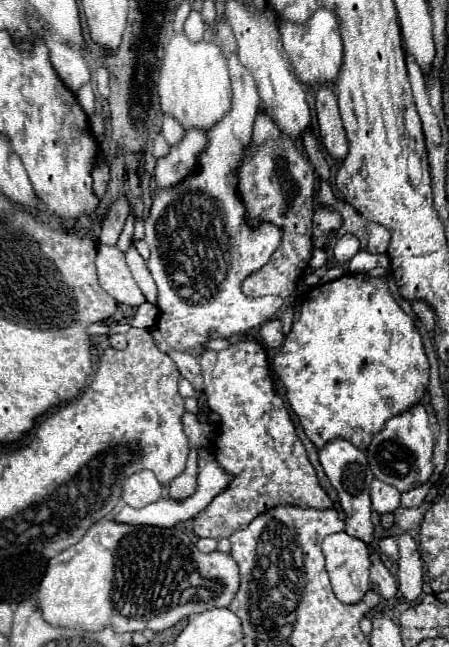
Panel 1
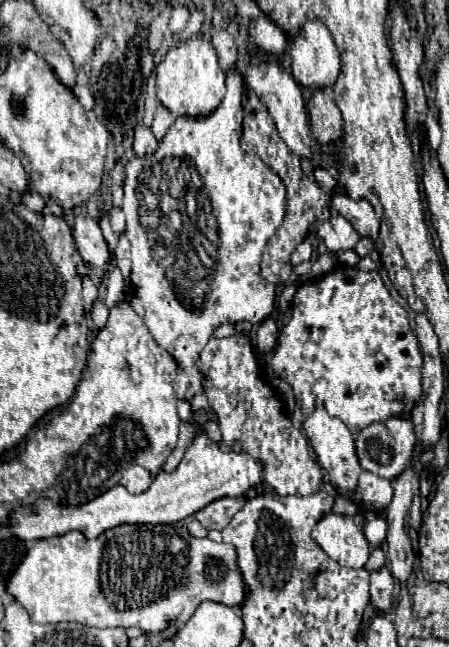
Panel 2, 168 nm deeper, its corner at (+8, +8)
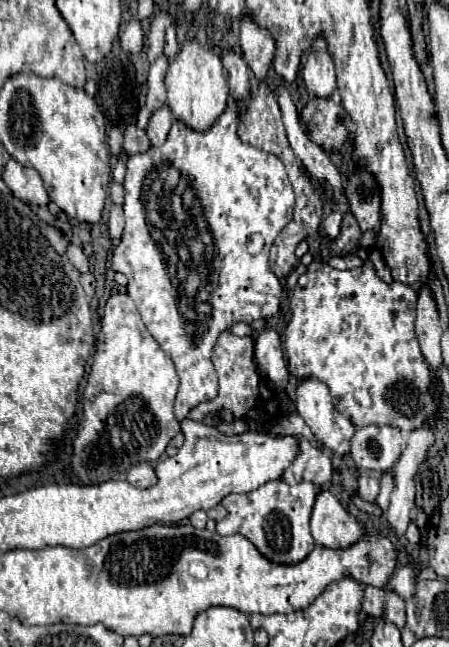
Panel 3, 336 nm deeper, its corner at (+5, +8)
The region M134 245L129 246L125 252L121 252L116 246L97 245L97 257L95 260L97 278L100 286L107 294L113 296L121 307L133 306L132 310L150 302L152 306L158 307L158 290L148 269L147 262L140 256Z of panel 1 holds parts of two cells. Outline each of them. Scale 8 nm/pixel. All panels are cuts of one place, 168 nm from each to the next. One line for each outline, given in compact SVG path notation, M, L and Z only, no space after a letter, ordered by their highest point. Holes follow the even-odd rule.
M98 244L95 263L100 286L113 296L121 307L126 304L136 310L147 302L131 274L124 252L116 246Z
M134 245L129 246L124 254L131 274L147 302L150 302L152 306L158 307L158 290L148 269L147 262L140 256L141 254L137 252Z

